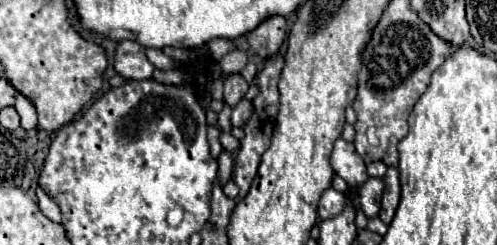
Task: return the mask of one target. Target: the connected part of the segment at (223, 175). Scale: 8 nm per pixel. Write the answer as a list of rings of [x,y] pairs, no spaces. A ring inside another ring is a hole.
[[[226,151],[222,152],[218,159],[220,159],[218,160],[218,177],[220,177],[220,185],[224,185],[232,177],[234,161],[231,160],[232,155]]]

